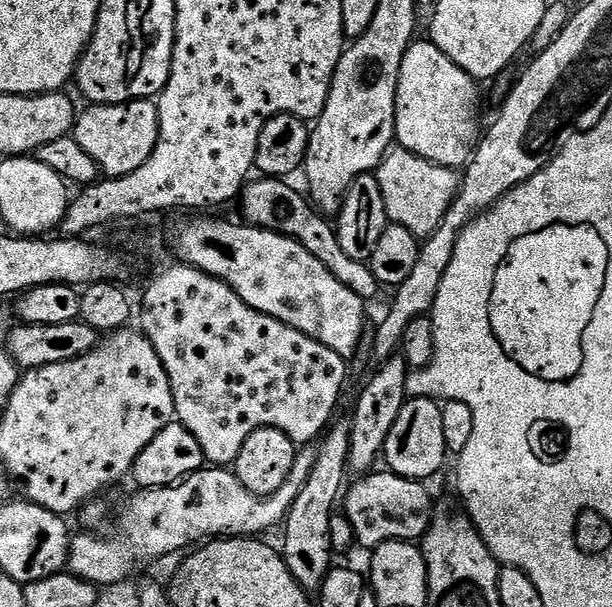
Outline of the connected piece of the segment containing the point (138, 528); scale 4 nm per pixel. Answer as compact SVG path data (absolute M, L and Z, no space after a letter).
M298 450L295 465L291 469L287 481L283 481L283 485L279 485L279 489L275 489L275 493L270 495L260 496L243 489L236 474L229 469L200 469L193 475L186 475L181 482L174 486L138 490L138 495L131 496L129 504L122 509L121 516L117 519L117 525L110 535L74 534L72 536L69 544L68 570L79 578L86 579L88 583L96 583L98 588L104 589L113 583L132 580L134 578L132 575L136 571L145 571L150 564L165 554L184 552L210 537L260 536L273 526L284 524L291 505L295 505L295 497L299 497L299 491L303 489L303 485L307 485L307 477L311 477L311 469L315 465L316 456L316 450Z

